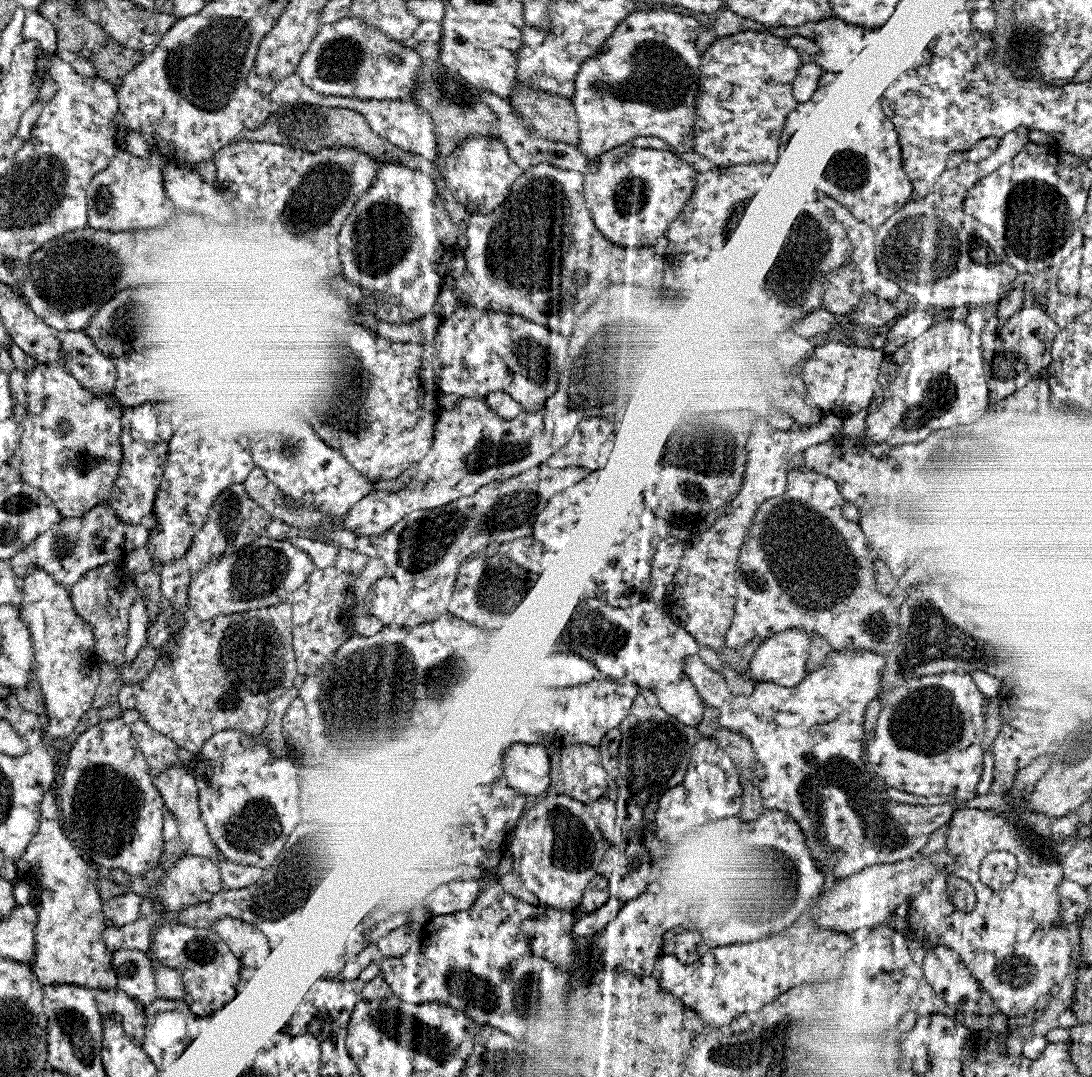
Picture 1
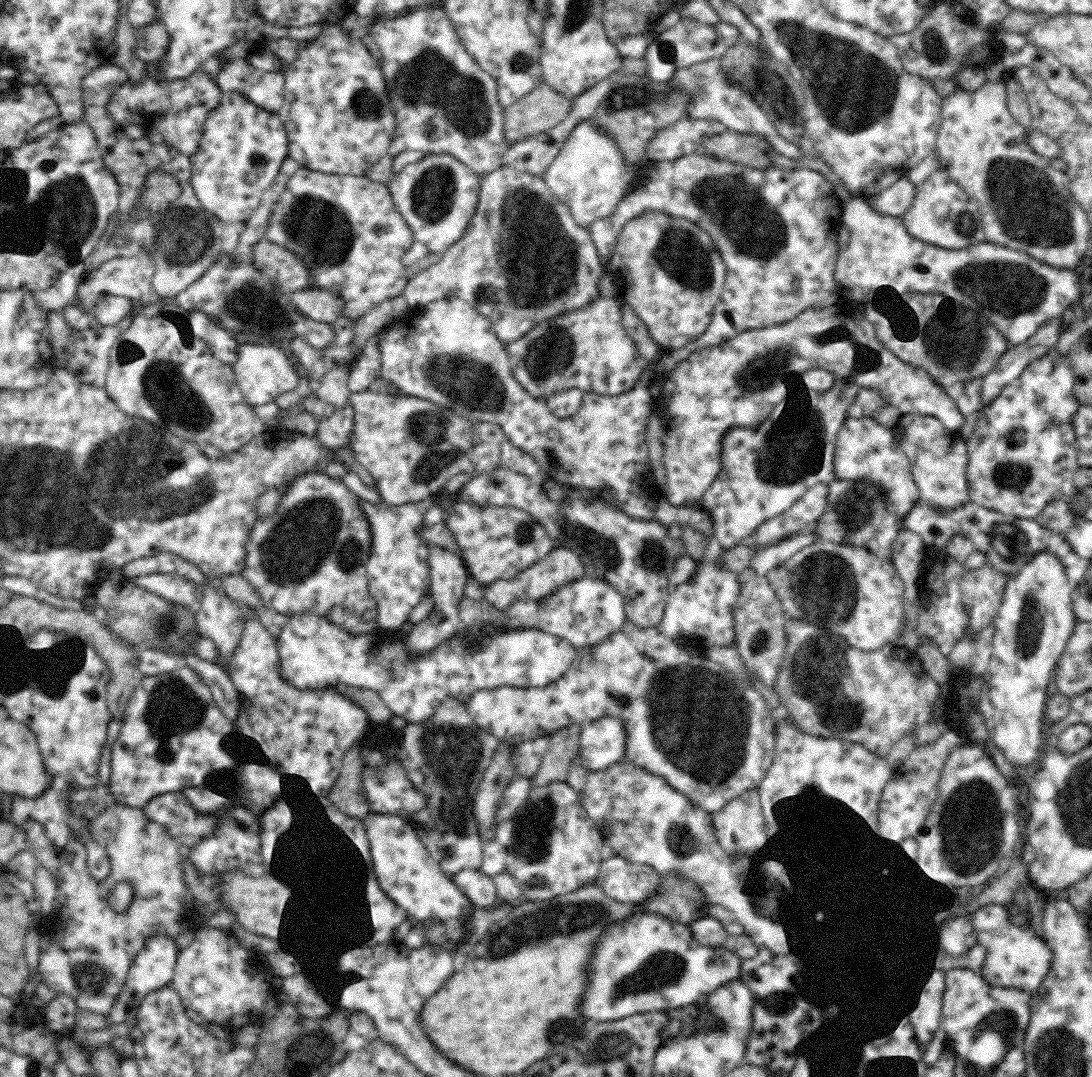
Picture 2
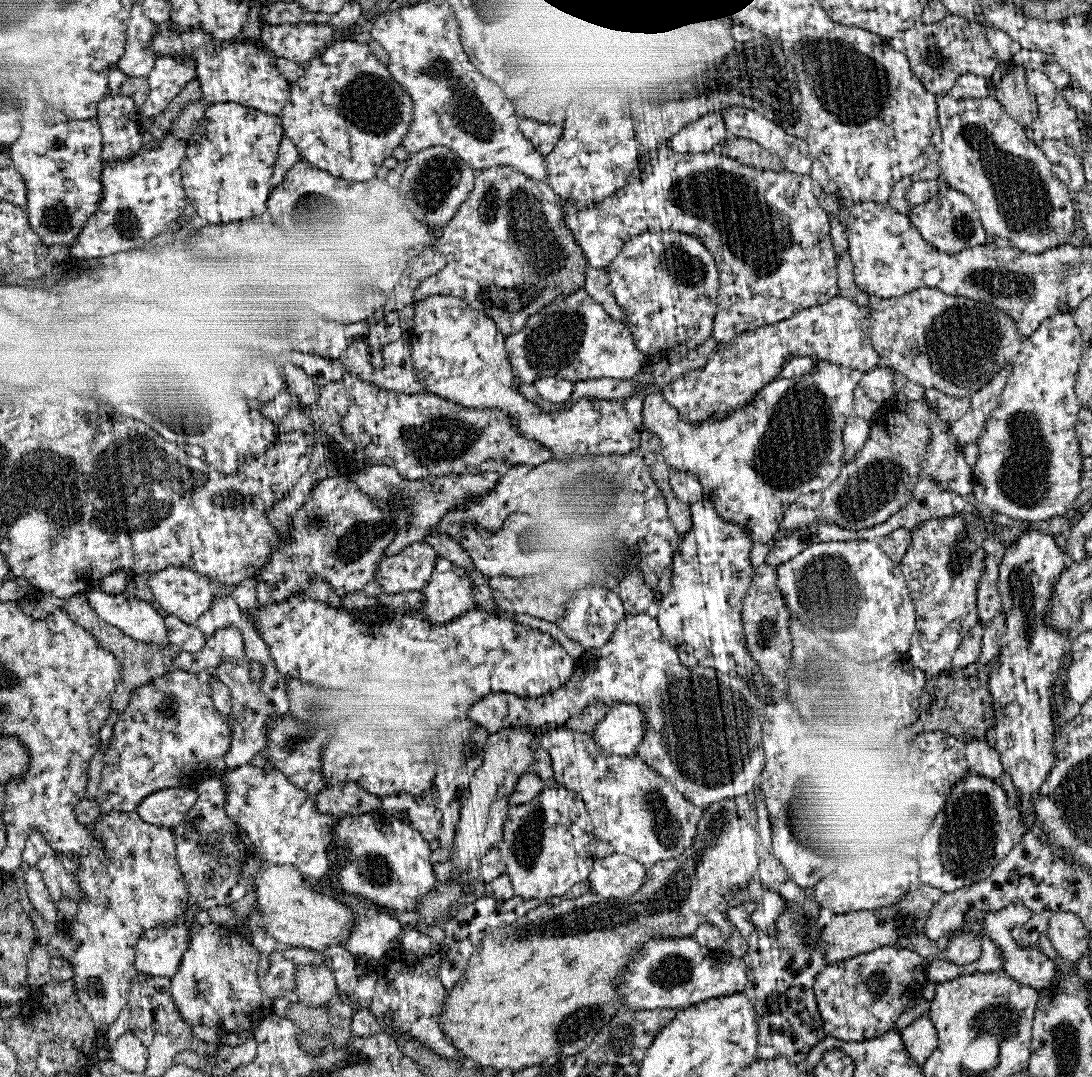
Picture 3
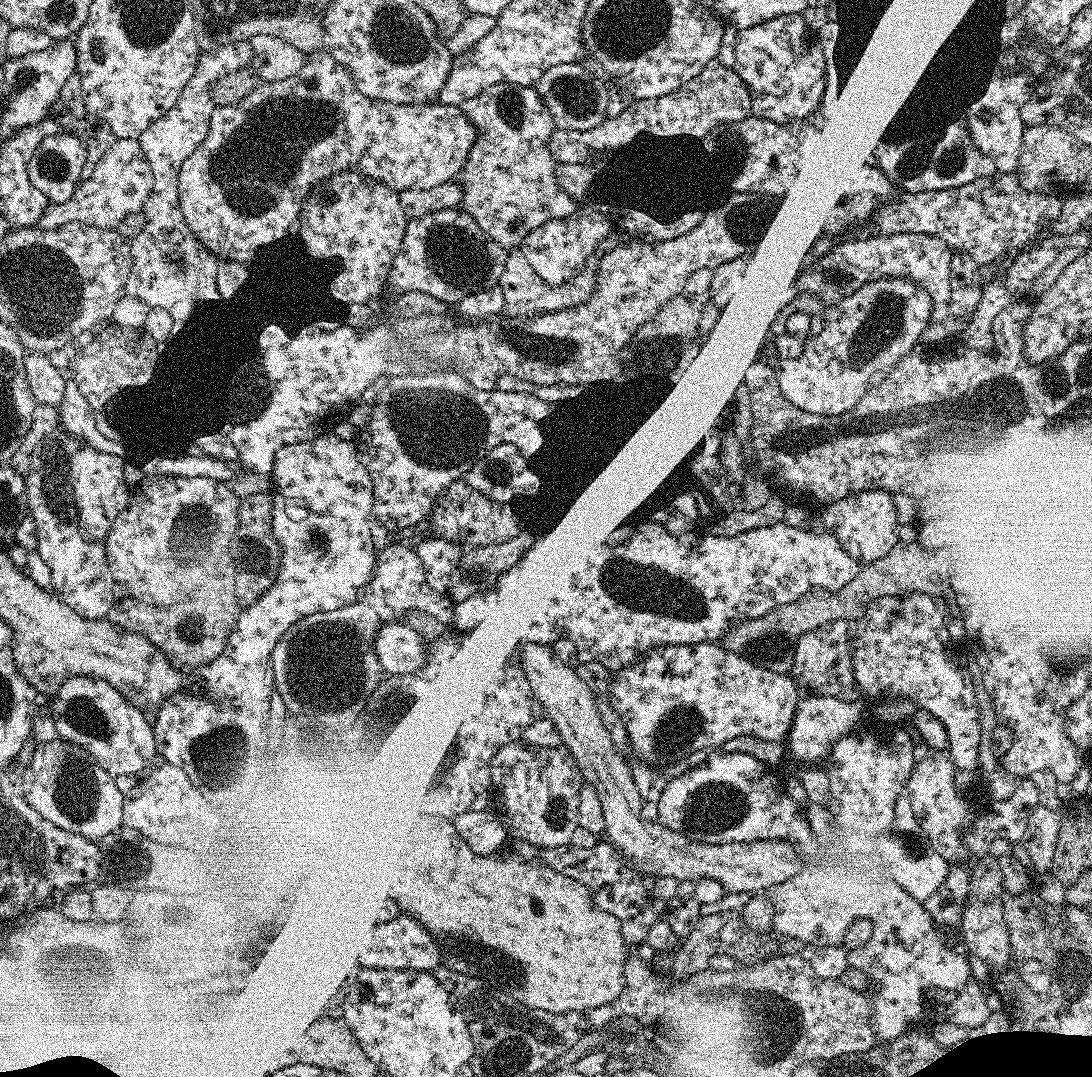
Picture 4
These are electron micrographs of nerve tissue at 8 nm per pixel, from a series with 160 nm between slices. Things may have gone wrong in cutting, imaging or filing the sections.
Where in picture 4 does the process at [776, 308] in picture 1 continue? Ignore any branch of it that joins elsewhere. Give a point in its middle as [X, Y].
[717, 95]

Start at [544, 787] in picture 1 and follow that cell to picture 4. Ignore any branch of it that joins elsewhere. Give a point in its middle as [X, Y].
[399, 651]

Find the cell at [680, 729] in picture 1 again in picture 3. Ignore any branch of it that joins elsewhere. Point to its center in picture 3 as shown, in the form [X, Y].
[460, 747]

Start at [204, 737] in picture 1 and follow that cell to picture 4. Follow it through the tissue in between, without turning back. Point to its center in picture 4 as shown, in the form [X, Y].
[192, 632]

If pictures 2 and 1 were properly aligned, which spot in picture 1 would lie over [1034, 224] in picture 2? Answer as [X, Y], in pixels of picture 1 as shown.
[33, 208]

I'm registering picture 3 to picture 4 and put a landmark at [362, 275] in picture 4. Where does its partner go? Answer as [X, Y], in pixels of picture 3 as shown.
[655, 345]

